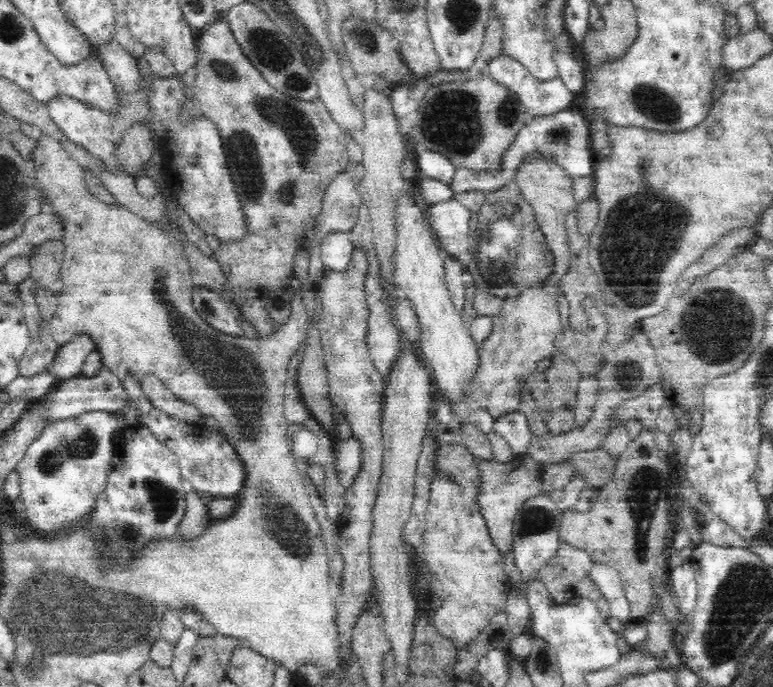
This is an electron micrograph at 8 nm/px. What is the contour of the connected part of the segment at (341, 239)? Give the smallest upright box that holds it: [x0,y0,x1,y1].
[318,231,354,273]

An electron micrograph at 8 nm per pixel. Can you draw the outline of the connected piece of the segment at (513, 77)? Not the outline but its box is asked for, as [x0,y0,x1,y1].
[484,52,575,114]

